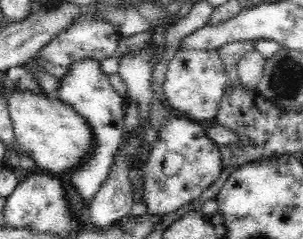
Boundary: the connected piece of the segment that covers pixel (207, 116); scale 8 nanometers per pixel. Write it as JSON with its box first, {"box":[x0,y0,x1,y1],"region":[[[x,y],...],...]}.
{"box":[162,47,228,124],"region":[[[183,47],[177,51],[165,73],[162,85],[165,94],[164,104],[170,110],[177,110],[185,118],[203,124],[214,124],[220,109],[228,77],[218,50],[192,50]]]}

